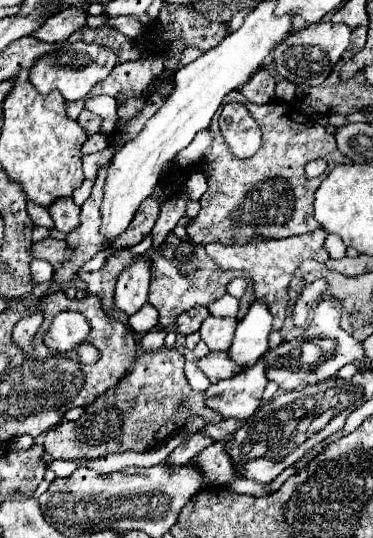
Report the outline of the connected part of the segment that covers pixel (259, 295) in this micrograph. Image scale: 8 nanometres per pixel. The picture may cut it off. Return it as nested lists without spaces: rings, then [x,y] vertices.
[[[315,229],[311,233],[303,233],[299,237],[287,237],[287,239],[267,239],[267,237],[253,237],[247,245],[222,245],[219,242],[210,243],[205,246],[206,252],[215,261],[217,269],[219,271],[243,271],[251,277],[251,283],[253,283],[253,301],[265,301],[267,307],[271,309],[271,315],[273,315],[272,329],[279,331],[286,318],[286,307],[289,281],[292,280],[293,271],[299,267],[299,263],[303,263],[305,259],[315,259],[319,263],[327,263],[329,261],[329,253],[325,251],[323,243],[325,243],[325,237],[327,233],[323,229]]]

